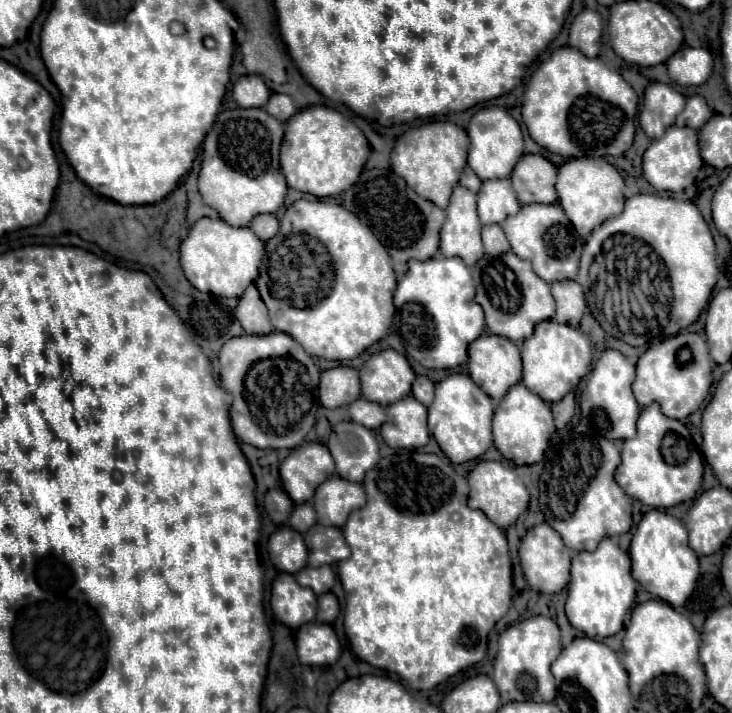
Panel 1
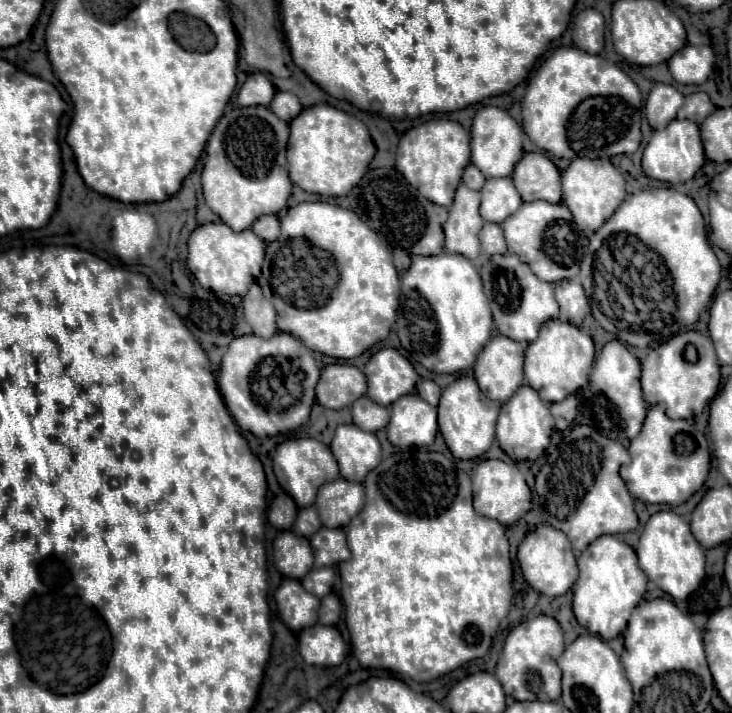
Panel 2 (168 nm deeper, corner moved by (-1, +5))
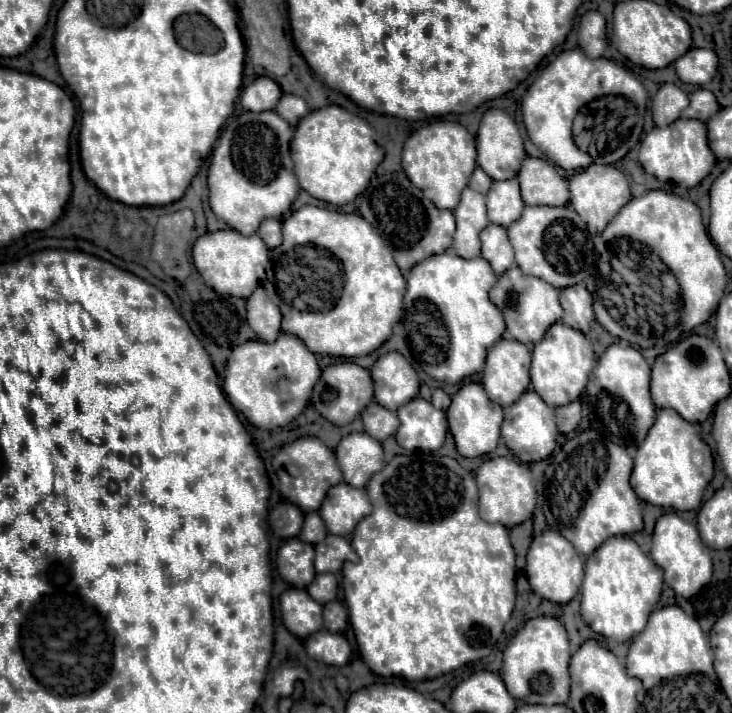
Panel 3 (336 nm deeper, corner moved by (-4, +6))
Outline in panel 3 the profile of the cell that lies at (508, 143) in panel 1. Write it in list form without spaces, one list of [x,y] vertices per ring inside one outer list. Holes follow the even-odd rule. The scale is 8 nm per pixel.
[[[490,108],[482,120],[480,120],[480,130],[476,136],[477,165],[492,178],[492,180],[504,180],[504,178],[514,178],[520,170],[522,160],[526,158],[522,136],[518,130],[518,124],[498,108]]]

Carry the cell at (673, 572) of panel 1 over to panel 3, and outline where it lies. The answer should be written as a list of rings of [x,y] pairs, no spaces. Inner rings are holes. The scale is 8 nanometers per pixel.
[[[668,512],[668,514],[658,518],[658,522],[656,522],[656,538],[652,534],[650,556],[664,570],[664,582],[676,594],[680,594],[684,598],[692,598],[694,594],[698,594],[712,578],[710,550],[700,540],[696,526],[686,522],[686,520],[682,520],[674,512]]]

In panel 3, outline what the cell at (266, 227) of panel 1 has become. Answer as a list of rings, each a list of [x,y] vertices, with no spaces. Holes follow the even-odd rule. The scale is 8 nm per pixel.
[[[268,218],[268,220],[264,220],[262,224],[260,224],[260,228],[258,228],[258,234],[260,234],[260,238],[266,242],[266,246],[268,248],[276,248],[276,246],[280,246],[280,242],[282,242],[282,222],[280,220],[276,220],[276,218]]]

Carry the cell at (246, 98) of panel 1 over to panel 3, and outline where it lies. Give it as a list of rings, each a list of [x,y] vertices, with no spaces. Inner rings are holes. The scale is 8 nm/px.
[[[260,76],[242,90],[240,104],[244,106],[244,110],[256,110],[256,112],[274,110],[280,96],[282,96],[280,86],[272,78]]]

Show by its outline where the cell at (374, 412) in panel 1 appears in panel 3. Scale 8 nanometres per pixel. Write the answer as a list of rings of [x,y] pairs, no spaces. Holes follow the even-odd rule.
[[[376,402],[366,406],[366,410],[362,412],[362,422],[364,422],[364,430],[380,442],[386,440],[388,436],[396,434],[396,430],[398,430],[396,412],[384,410],[384,406],[380,406]]]

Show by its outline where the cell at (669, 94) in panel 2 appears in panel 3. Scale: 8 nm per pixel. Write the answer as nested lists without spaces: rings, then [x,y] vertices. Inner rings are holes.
[[[662,84],[652,98],[652,118],[656,126],[668,126],[680,118],[680,112],[688,106],[688,94],[674,84]]]

